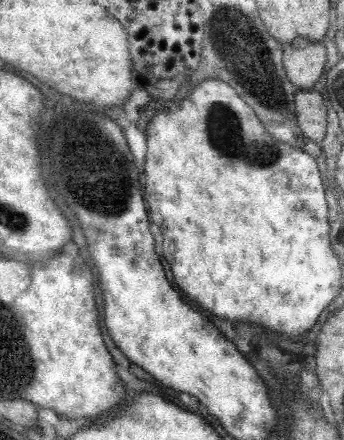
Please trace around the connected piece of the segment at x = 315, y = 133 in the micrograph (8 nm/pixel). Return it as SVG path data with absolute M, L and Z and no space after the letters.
M310 89L298 92L296 120L301 133L308 140L319 143L324 138L326 108L318 92L310 92Z

